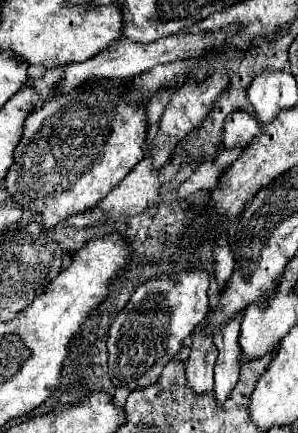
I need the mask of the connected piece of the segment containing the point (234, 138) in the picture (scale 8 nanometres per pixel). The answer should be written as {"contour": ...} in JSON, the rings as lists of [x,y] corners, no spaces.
{"contour":[[[234,111],[224,121],[222,141],[226,149],[246,147],[260,131],[260,123],[246,111]]]}

